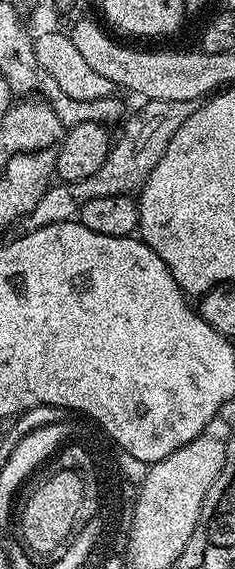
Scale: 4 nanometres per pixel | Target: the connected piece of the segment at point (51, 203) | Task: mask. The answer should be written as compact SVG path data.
M151 99L141 104L143 107L125 120L126 128L122 136L113 140L108 157L104 157L104 165L92 173L92 177L84 177L80 181L64 183L55 182L47 187L44 197L36 201L36 209L32 209L22 218L20 227L23 232L44 229L53 223L69 223L95 197L116 197L137 192L146 178L156 169L160 157L164 157L164 149L168 149L168 141L176 137L176 129L192 117L195 101L160 101Z

